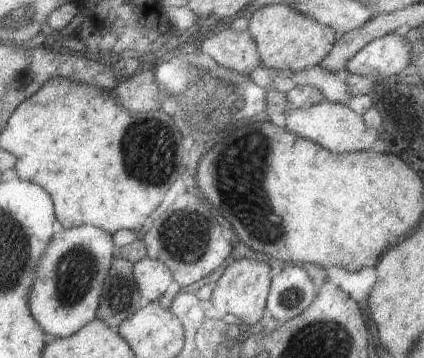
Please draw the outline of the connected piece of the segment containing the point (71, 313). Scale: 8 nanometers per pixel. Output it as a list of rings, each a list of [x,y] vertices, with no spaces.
[[[94,225],[66,228],[52,238],[52,246],[38,266],[30,306],[35,319],[56,338],[76,334],[97,318],[101,296],[116,258],[112,233]]]

